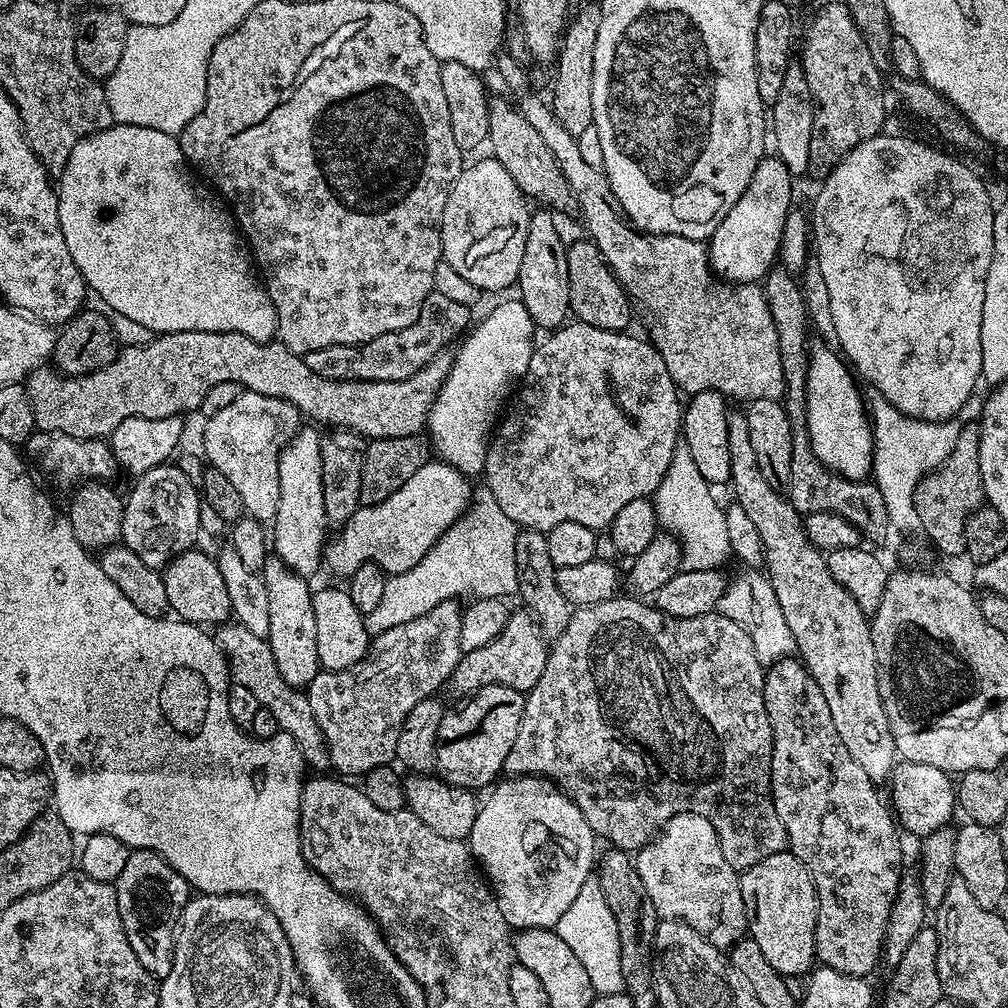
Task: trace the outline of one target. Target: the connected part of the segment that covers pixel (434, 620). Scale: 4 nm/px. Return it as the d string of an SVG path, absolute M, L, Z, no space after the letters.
M447 600L434 606L430 614L414 618L414 622L378 634L362 662L341 672L322 670L308 683L310 710L314 710L314 718L328 744L333 769L360 778L365 772L395 761L398 734L406 714L418 702L435 697L436 691L447 685L454 666L458 666L461 634L461 605Z

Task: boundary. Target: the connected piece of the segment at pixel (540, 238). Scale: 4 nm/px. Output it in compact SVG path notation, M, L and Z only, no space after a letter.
M547 209L538 210L528 217L526 250L522 250L522 266L518 270L515 287L520 288L518 299L525 304L535 327L555 330L570 316L570 270L566 270L568 244L556 229L557 217Z

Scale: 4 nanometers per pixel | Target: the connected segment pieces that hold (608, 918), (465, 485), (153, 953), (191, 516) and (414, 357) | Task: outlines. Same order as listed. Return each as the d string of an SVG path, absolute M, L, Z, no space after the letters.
M596 878L582 882L578 898L574 898L574 902L570 902L570 906L566 909L566 914L558 918L554 931L562 938L562 942L566 942L566 946L570 946L570 950L574 950L578 962L586 966L586 974L590 974L592 990L596 996L625 991L619 957L618 922L615 921L615 916L611 913L602 892L602 886Z
M443 462L423 464L390 498L377 504L365 504L343 528L327 541L322 557L325 569L347 578L363 564L376 564L384 573L405 572L414 566L442 538L452 523L468 509L474 495L474 484L463 472Z
M145 848L129 851L126 866L114 881L116 890L116 909L122 918L122 926L126 930L126 938L130 942L130 950L138 954L138 962L146 966L151 976L162 978L170 974L170 966L174 962L174 942L176 941L176 925L180 912L188 905L190 885L158 854L147 852Z
M175 463L159 464L154 466L154 470L146 470L146 474L135 477L132 493L124 500L124 513L122 514L122 534L120 540L146 566L163 570L168 567L168 563L174 558L178 558L184 552L191 552L197 547L196 539L201 539L199 526L199 506L202 503L201 493L197 485L188 481L188 476L180 468L175 468Z
M434 290L428 295L426 302L422 302L418 318L414 318L414 322L410 322L406 330L394 330L390 334L370 338L370 342L361 344L343 344L326 346L322 350L310 350L303 358L306 366L314 370L314 374L327 380L398 382L410 378L410 374L422 370L422 366L430 363L438 353L455 345L469 331L473 323L472 311L469 305L453 302L451 298L445 298Z

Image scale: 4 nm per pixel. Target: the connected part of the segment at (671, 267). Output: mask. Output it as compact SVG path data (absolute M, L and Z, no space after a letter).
M528 96L518 104L522 118L530 122L539 137L546 142L550 152L561 167L570 190L577 199L579 219L584 219L587 239L598 246L598 250L616 280L637 305L640 304L652 315L651 343L662 354L666 370L681 393L691 394L710 390L721 392L733 401L770 398L783 401L784 375L782 374L782 350L778 350L778 330L770 314L768 299L759 283L733 284L717 278L708 262L705 241L691 240L681 236L656 236L652 232L642 232L622 210L622 202L614 198L610 182L603 168L588 165L578 150L576 136L570 134L554 114L551 103L540 96Z

